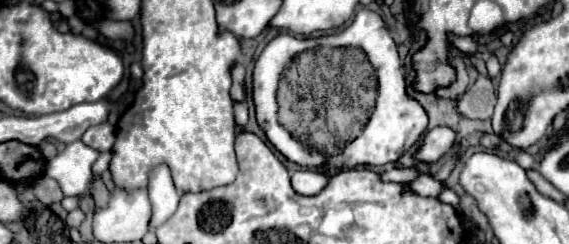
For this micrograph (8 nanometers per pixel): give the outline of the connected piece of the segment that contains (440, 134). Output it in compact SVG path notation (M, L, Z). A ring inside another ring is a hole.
M435 128L429 130L423 138L423 146L417 152L419 160L441 160L443 156L447 156L453 150L453 142L455 142L455 132L449 128Z

